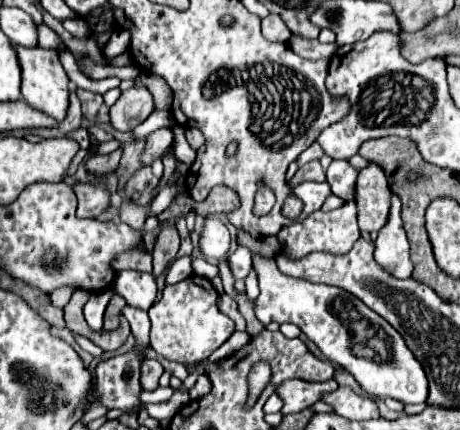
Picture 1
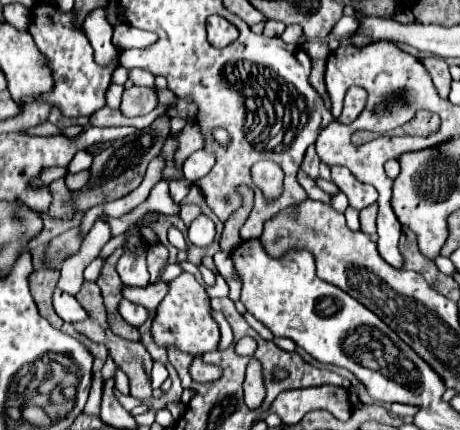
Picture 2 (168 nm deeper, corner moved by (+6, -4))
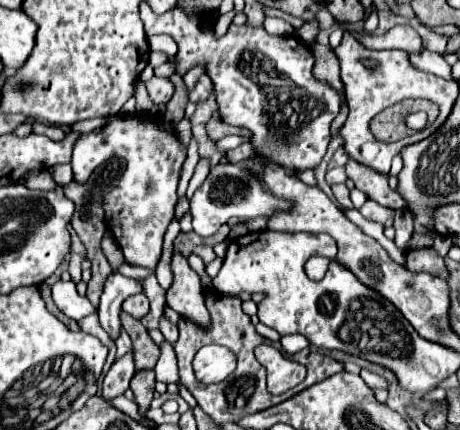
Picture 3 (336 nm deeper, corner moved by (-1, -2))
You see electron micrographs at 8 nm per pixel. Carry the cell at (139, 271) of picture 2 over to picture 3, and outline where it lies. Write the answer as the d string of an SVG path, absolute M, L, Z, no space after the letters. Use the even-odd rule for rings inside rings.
M113 115L101 133L81 135L73 147L73 173L75 181L85 183L93 173L93 157L125 157L127 169L121 183L107 193L103 203L107 229L113 233L121 247L125 261L135 267L157 267L163 247L163 235L177 203L177 181L185 161L185 149L175 135L159 131L159 117L123 117Z

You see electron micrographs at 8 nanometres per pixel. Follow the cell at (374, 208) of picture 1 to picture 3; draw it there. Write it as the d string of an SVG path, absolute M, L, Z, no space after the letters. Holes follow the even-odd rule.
M365 201L365 205L359 209L361 215L369 221L375 221L375 223L381 223L385 227L393 225L393 209L387 209L387 207L381 207L373 201Z

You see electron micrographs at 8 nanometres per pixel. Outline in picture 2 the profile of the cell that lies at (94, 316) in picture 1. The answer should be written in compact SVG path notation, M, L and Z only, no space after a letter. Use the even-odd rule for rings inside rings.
M54 289L54 295L52 295L52 301L54 301L54 309L56 313L68 321L68 323L76 323L76 321L82 321L88 313L84 313L84 309L80 307L80 303L76 301L74 295L62 291L62 289Z

